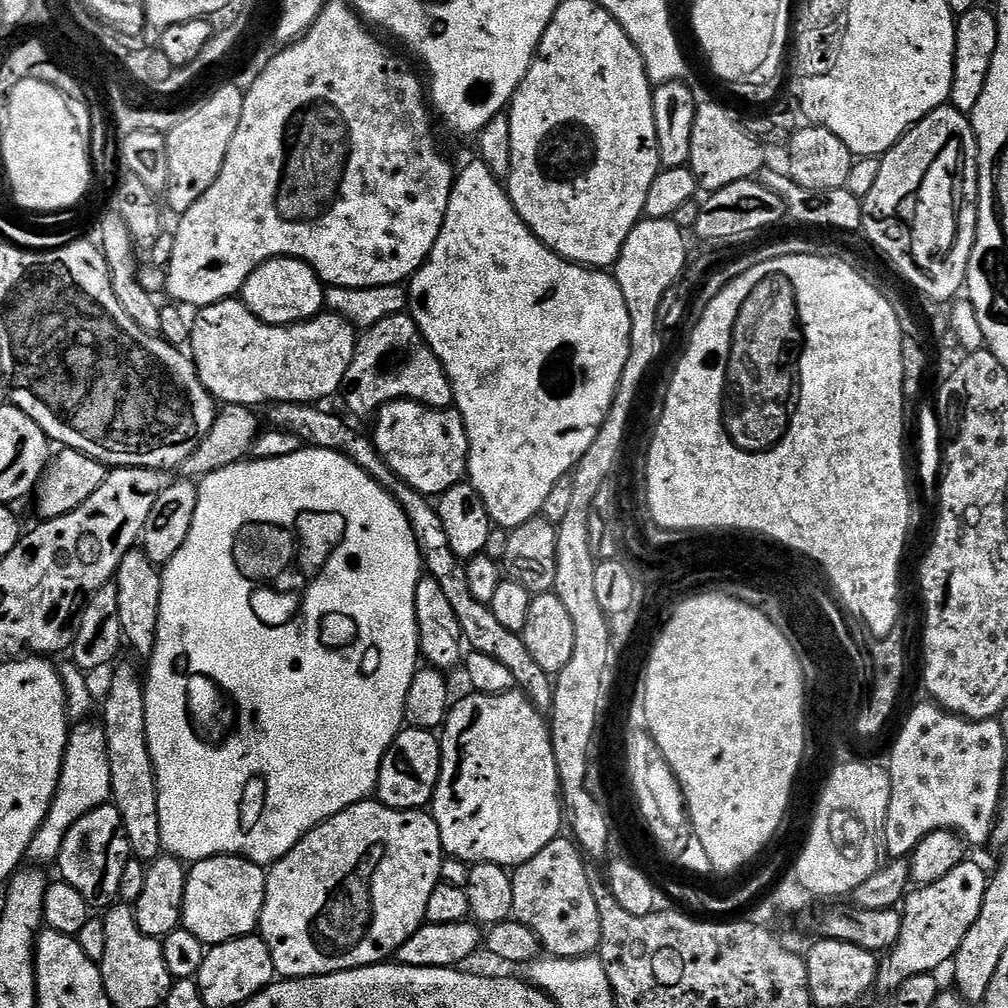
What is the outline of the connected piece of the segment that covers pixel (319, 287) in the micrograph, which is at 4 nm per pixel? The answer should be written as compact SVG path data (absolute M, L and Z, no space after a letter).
M279 256L276 260L267 260L250 278L246 278L242 302L266 324L287 326L307 322L313 316L325 311L325 285L315 270L304 260L295 260L293 256Z

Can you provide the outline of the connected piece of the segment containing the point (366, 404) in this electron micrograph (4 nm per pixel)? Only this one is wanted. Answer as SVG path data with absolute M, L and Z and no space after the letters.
M411 315L387 317L356 341L356 353L344 375L342 397L356 416L368 416L395 400L416 400L427 408L453 407L452 384Z

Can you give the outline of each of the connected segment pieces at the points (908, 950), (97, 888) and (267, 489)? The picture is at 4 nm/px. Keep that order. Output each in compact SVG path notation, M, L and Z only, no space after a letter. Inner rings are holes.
M968 858L963 864L954 866L946 878L913 887L902 901L900 933L896 942L879 961L876 988L891 990L914 974L935 973L935 968L942 967L944 963L945 967L955 957L962 938L966 938L966 930L974 926L982 910L982 898L988 889L989 879L989 873L984 873L972 858Z
M109 802L80 816L78 822L70 826L58 857L59 879L74 886L74 890L78 890L93 909L104 910L119 897L122 870L126 870L126 862L131 856L130 842L122 826L122 814L118 814L116 805Z
M304 446L300 452L276 457L273 460L245 459L239 464L231 464L222 470L214 470L203 477L198 484L198 506L194 510L194 522L190 526L190 534L186 542L174 554L174 558L163 565L160 577L160 617L156 627L156 644L152 647L152 655L147 661L148 676L143 681L144 705L146 706L146 738L150 758L156 775L156 793L158 794L158 826L162 826L162 846L167 855L175 856L181 862L205 860L211 856L243 856L261 866L276 864L294 850L294 846L312 828L318 827L322 821L334 814L354 806L358 802L369 799L376 791L380 763L394 738L405 727L404 709L407 706L407 694L421 663L420 639L418 638L418 622L416 621L416 587L422 579L422 561L412 527L400 504L389 494L374 477L362 470L349 456L343 452Z

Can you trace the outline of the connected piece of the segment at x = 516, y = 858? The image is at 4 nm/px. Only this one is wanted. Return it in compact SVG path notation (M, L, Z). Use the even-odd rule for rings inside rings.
M519 690L500 692L496 696L483 694L467 694L460 701L451 705L447 720L442 725L440 741L440 777L436 783L436 792L432 795L430 811L436 820L436 825L442 838L442 846L449 857L465 860L465 865L497 864L509 870L515 870L526 863L534 854L538 854L544 847L561 835L560 823L566 820L562 807L561 787L558 766L555 764L554 746L549 732L549 721L541 709L536 708L532 701Z

